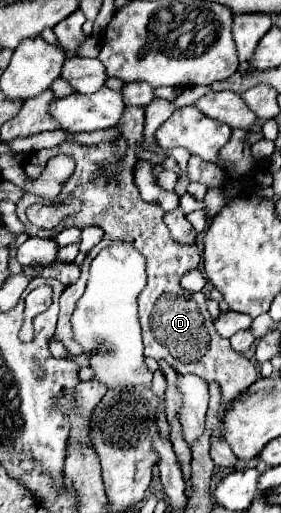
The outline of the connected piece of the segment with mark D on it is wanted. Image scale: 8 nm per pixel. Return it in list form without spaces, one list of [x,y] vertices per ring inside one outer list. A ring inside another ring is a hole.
[[[131,106],[125,108],[125,112],[119,120],[119,128],[121,128],[121,136],[111,140],[111,142],[103,142],[97,146],[63,142],[55,148],[33,152],[23,164],[27,178],[37,180],[53,156],[65,154],[65,156],[75,158],[75,174],[71,174],[71,178],[63,184],[59,198],[73,194],[81,200],[83,206],[75,216],[69,216],[63,222],[63,228],[75,226],[75,228],[83,230],[87,226],[99,226],[105,232],[103,240],[85,256],[81,278],[63,290],[59,322],[57,322],[55,334],[49,338],[49,342],[59,340],[73,356],[83,352],[83,350],[79,350],[79,344],[71,336],[71,314],[75,312],[77,300],[83,296],[83,290],[87,284],[89,262],[97,256],[97,252],[101,252],[101,246],[107,246],[111,240],[131,242],[147,260],[147,286],[143,288],[143,292],[137,298],[139,300],[139,322],[143,328],[145,356],[151,356],[157,360],[163,358],[167,364],[171,364],[175,368],[177,374],[197,374],[207,384],[217,382],[221,388],[219,430],[223,432],[223,416],[225,416],[227,406],[235,398],[239,398],[239,394],[243,394],[259,378],[259,372],[251,360],[247,360],[245,356],[231,350],[229,340],[225,340],[217,334],[213,320],[209,316],[207,300],[205,300],[203,292],[193,294],[193,292],[183,290],[179,284],[181,278],[187,272],[191,272],[193,268],[197,268],[201,262],[197,246],[195,244],[193,246],[179,246],[179,244],[171,242],[169,230],[163,222],[165,212],[161,210],[161,206],[145,202],[139,196],[139,190],[133,182],[133,166],[137,162],[135,146],[143,144],[143,108],[131,108]]]

